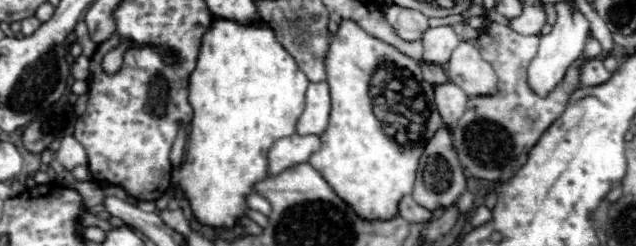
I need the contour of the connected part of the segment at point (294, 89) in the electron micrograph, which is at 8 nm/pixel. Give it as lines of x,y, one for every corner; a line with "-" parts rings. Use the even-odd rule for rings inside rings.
215,17
209,25
209,29
203,33
201,37
201,49
199,49
199,57
197,57
197,65
189,77
189,103
193,107
193,121
191,121
191,133
189,133
189,153
187,153
187,161
177,167
173,171
173,183
183,187
189,203
191,203
191,209
195,213
195,217
205,223
205,225
211,225
211,227
233,227
237,223
237,219
241,215
245,215
245,197
251,193
251,185
255,181
261,181
267,177
265,169
267,169
267,151
269,147
281,139
281,137
287,137
287,135
293,135
295,133
295,123
303,111
303,101
305,101
305,91
307,91
307,85
309,85
309,79
307,75
297,67
295,59
287,53
287,49
277,41
277,35
275,31
271,29
269,23
265,23
263,19
259,21
253,21
253,23
237,23
233,19
223,19
223,17

